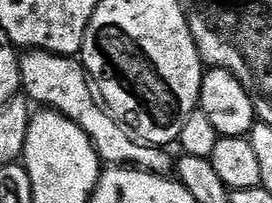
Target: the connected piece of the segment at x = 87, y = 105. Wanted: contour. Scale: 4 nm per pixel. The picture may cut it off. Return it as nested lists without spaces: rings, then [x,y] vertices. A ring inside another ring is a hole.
[[[27,50],[19,61],[21,88],[36,105],[68,116],[83,129],[83,133],[95,145],[100,161],[111,166],[134,166],[145,172],[155,172],[159,176],[168,175],[173,168],[173,158],[166,147],[152,146],[133,138],[132,133],[100,101],[93,91],[82,63],[70,56],[54,56],[52,52]],[[96,100],[96,101],[95,101]],[[39,103],[39,104],[38,104]]]

